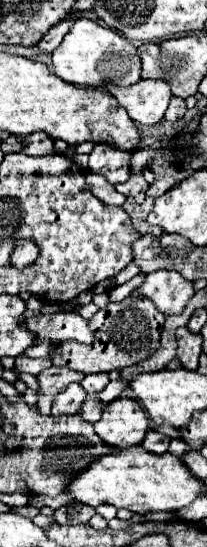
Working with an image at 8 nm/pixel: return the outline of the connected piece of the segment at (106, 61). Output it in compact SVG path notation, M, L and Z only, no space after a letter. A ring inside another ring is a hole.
M82 17L74 23L74 27L66 33L58 49L52 53L54 71L60 79L72 85L84 87L104 87L106 83L114 85L132 85L140 81L140 55L138 49L122 37L118 31L98 25L96 21Z

